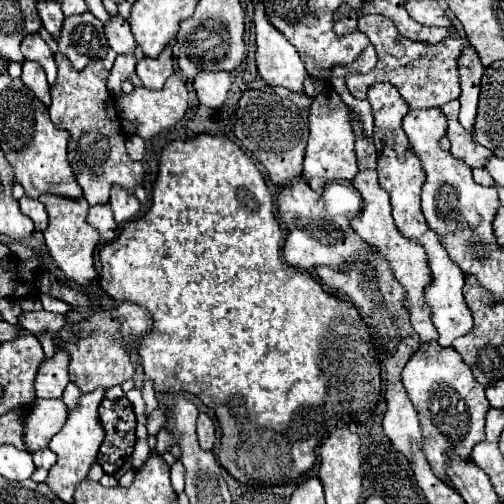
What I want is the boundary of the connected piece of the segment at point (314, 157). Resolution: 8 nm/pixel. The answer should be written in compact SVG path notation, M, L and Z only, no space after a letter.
M326 88L310 106L310 136L304 154L304 180L310 188L322 188L334 180L352 180L358 172L354 142L356 134L352 130L352 120L348 114L348 106L342 102L340 94L332 88Z

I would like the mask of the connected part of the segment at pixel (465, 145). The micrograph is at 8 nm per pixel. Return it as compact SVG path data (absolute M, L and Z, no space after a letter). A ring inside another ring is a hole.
M458 98L442 106L442 114L448 120L446 138L452 142L452 156L456 160L462 160L470 168L484 168L494 154L492 154L492 150L486 150L484 146L476 144L476 140L472 138L472 134L466 132L460 126L460 122L458 122L458 110L460 110Z

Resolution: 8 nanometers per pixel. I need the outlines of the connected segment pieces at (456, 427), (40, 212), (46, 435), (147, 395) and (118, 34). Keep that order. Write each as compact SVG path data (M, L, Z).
M426 342L418 348L404 366L402 382L420 416L426 460L444 484L452 484L446 472L448 462L454 456L468 460L472 448L484 440L484 420L490 410L484 386L474 380L454 348L442 348L438 342Z
M22 196L18 202L20 202L22 214L28 216L28 218L32 218L36 230L42 232L42 230L46 228L46 224L48 224L48 216L46 216L46 210L44 210L42 202L40 202L40 200L32 200L32 198L28 198L28 196Z
M36 400L24 420L24 444L30 454L44 450L50 438L64 426L68 408L62 400Z
M144 378L144 388L142 388L142 394L144 394L144 402L146 402L146 411L144 415L137 416L136 420L138 423L145 424L147 418L156 408L158 408L158 400L156 400L156 394L152 382L148 378Z
M112 16L106 26L106 40L116 54L132 54L136 50L136 40L130 32L130 26L120 16Z

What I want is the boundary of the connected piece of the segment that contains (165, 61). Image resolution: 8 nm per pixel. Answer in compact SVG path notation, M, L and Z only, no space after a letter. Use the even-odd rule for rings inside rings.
M168 46L168 50L162 50L162 54L154 60L140 60L136 64L136 74L142 80L144 88L150 90L158 90L164 86L164 82L174 74L174 66L172 66L172 50Z

